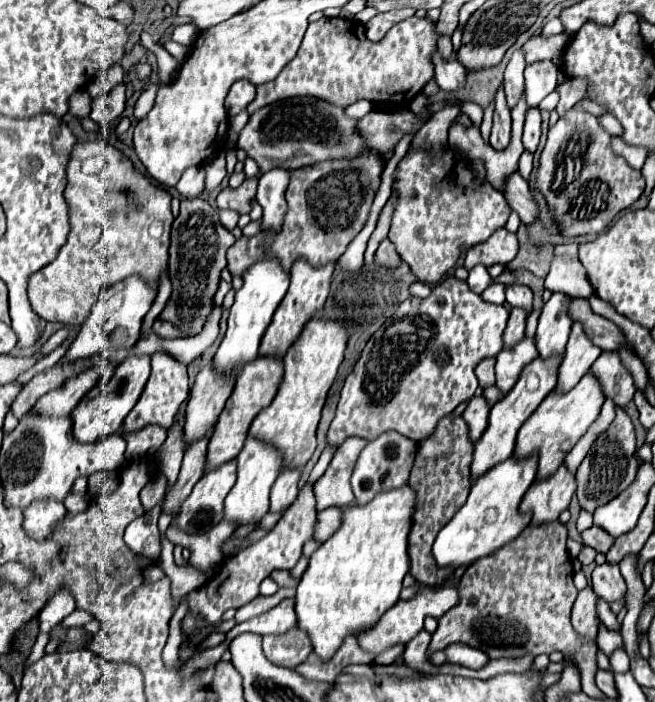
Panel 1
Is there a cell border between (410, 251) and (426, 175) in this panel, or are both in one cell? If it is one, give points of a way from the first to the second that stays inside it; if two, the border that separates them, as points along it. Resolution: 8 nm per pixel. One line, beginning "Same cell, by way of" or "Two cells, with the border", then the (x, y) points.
Same cell, by way of (409, 230), (431, 218), (433, 196)

